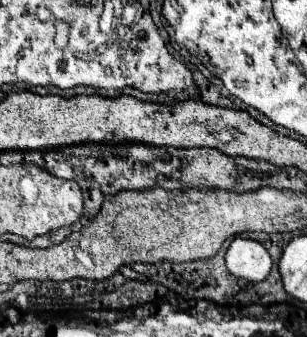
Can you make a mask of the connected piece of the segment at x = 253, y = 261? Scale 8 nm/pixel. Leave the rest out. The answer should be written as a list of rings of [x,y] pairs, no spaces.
[[[236,237],[226,249],[226,265],[232,275],[258,283],[268,277],[272,267],[272,257],[262,243]]]

